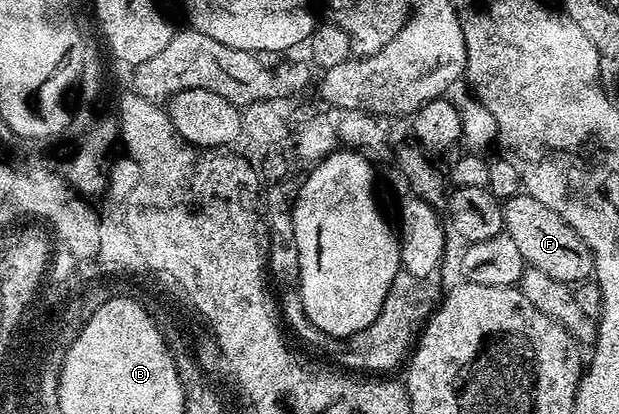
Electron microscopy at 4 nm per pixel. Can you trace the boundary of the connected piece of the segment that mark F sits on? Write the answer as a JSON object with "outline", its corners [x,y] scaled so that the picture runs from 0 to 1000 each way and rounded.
{"outline":[[[843,464],[814,481],[813,514],[814,563],[832,580],[838,614],[855,643],[871,647],[871,657],[884,657],[884,667],[897,667],[897,676],[921,686],[947,679],[956,664],[958,616],[919,543],[901,517],[890,512],[890,502],[884,502],[884,493],[871,493],[871,483]]]}

